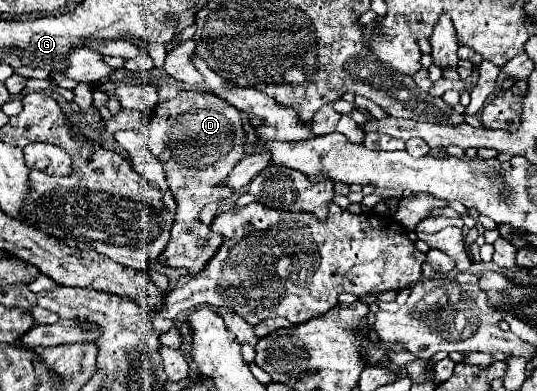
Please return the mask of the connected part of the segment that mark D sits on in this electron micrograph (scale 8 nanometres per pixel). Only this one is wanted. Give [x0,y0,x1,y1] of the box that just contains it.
[144,91,246,273]

